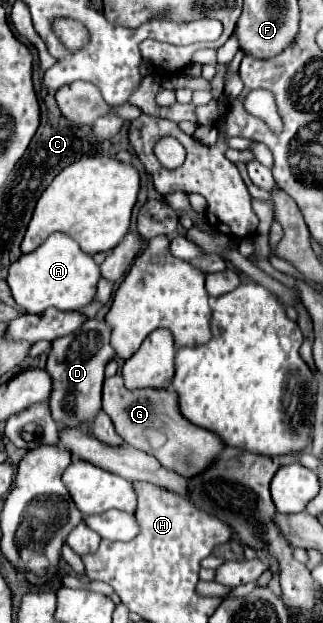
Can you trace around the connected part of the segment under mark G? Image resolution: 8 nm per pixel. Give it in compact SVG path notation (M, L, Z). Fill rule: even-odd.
M113 375L105 379L105 385L103 385L103 409L111 417L115 431L125 443L157 457L157 461L165 469L177 471L185 479L205 473L217 461L219 453L225 449L225 443L221 441L217 433L197 427L181 415L179 397L175 391L167 391L167 389L129 391L123 385L123 377ZM159 429L161 429L161 435L159 435Z

